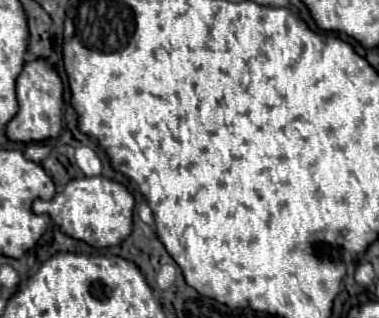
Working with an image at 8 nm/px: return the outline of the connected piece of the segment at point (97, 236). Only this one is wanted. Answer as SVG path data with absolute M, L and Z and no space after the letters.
M102 175L98 177L80 177L72 179L60 193L56 193L50 201L36 199L32 211L36 215L48 213L52 221L60 227L60 231L76 241L82 241L90 247L112 247L124 241L132 231L132 209L134 197L116 181L110 181Z

